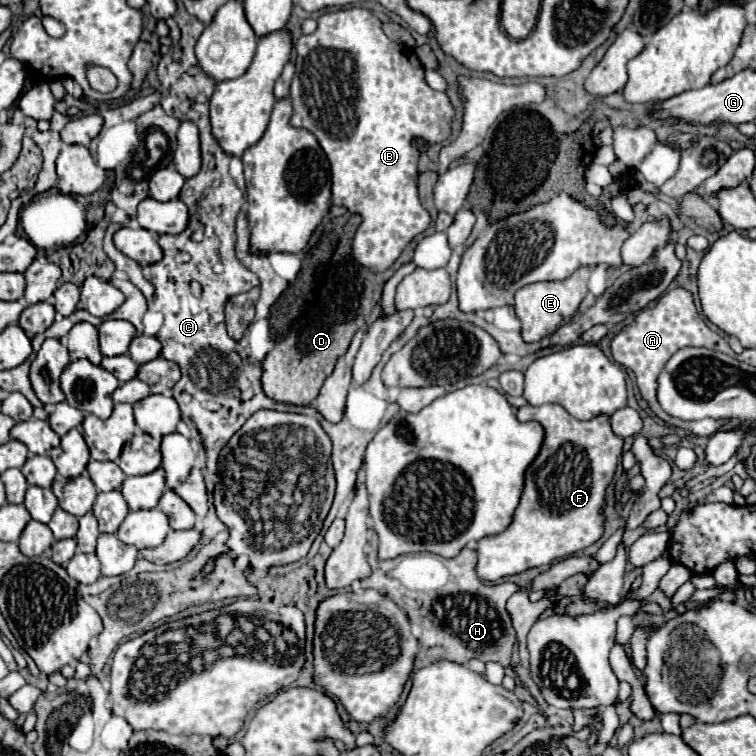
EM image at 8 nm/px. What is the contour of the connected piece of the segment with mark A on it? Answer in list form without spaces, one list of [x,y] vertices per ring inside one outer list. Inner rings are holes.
[[[675,287],[671,291],[667,291],[665,295],[661,295],[653,307],[643,309],[633,323],[629,323],[627,327],[623,327],[611,341],[611,355],[617,363],[621,363],[623,367],[629,367],[635,377],[637,377],[637,387],[641,391],[641,397],[649,403],[651,411],[663,419],[667,425],[673,427],[681,427],[681,429],[689,429],[695,435],[713,435],[717,429],[721,429],[725,423],[723,421],[715,421],[715,419],[699,419],[699,421],[683,421],[677,417],[667,415],[657,401],[657,379],[659,379],[659,371],[663,371],[667,359],[671,359],[671,355],[683,347],[705,347],[705,349],[713,349],[713,351],[723,351],[731,357],[737,357],[729,343],[717,335],[715,331],[711,331],[705,321],[701,319],[695,303],[693,303],[693,295],[683,289],[683,287]]]

